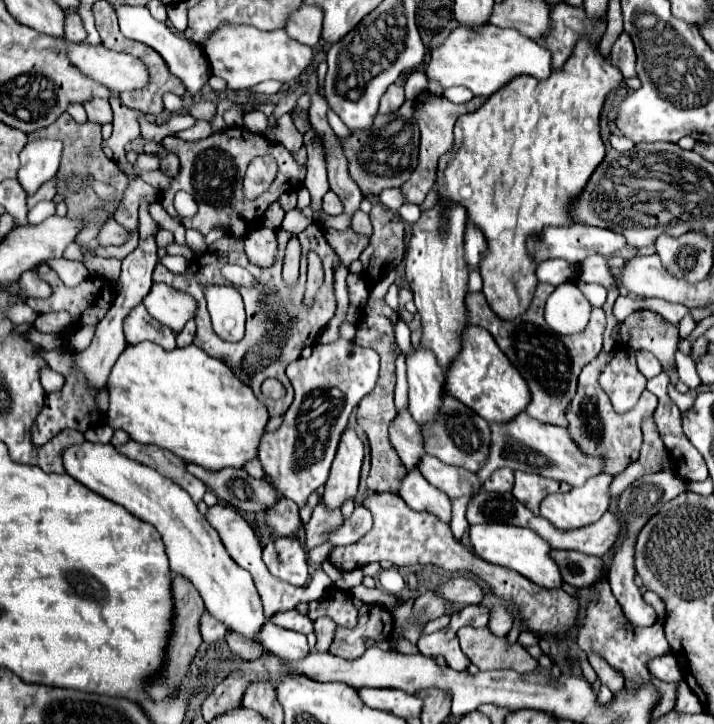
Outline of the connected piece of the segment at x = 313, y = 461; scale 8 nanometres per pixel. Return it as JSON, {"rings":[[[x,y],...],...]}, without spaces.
{"rings":[[[352,341],[316,345],[308,359],[296,359],[286,367],[286,377],[294,387],[294,401],[284,415],[280,429],[264,435],[260,443],[260,463],[282,497],[304,507],[312,491],[322,487],[346,429],[352,409],[368,395],[378,379],[378,355]]]}

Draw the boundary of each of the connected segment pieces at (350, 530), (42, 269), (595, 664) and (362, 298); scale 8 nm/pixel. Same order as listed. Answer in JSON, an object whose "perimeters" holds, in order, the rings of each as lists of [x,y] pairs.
{"perimeters":[[[[360,505],[354,509],[352,517],[344,521],[344,525],[340,527],[340,531],[336,535],[332,535],[330,543],[332,545],[352,545],[354,541],[358,541],[362,535],[366,535],[372,529],[372,513]]],[[[40,265],[38,267],[38,275],[52,287],[52,297],[50,299],[26,299],[26,305],[30,305],[36,313],[50,313],[50,311],[68,311],[70,317],[72,317],[72,325],[70,325],[70,331],[72,329],[78,329],[82,325],[96,325],[104,315],[106,315],[106,309],[108,309],[108,303],[114,299],[114,293],[108,289],[108,283],[102,281],[98,283],[96,277],[88,277],[86,281],[82,281],[80,285],[76,287],[66,287],[60,277],[56,275],[56,271],[52,271],[48,265]]],[[[588,653],[587,657],[601,683],[605,684],[613,694],[618,693],[624,687],[622,673],[610,667],[600,655]]],[[[349,273],[347,277],[350,304],[363,308],[369,297],[369,289],[362,275]]]]}

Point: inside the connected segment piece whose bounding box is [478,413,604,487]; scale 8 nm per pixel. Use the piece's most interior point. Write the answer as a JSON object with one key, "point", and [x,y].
{"point":[523,444]}

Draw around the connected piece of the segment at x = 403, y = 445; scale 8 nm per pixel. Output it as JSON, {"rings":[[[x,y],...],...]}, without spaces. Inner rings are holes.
{"rings":[[[408,411],[400,413],[392,423],[392,445],[408,471],[418,469],[418,463],[426,455],[424,437],[416,421],[408,415]]]}

